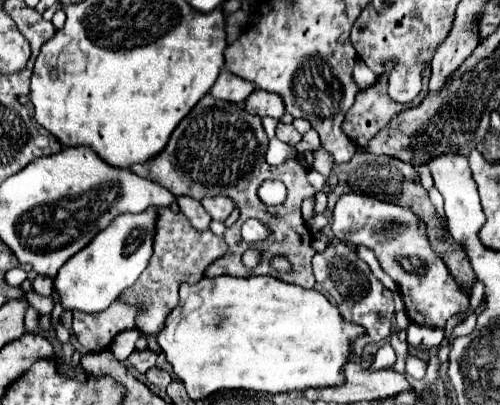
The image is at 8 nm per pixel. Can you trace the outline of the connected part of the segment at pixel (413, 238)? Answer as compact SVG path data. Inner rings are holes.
M344 193L334 207L332 231L336 239L364 245L376 253L382 269L400 285L406 313L414 323L444 329L450 317L454 317L458 311L468 309L468 295L458 289L444 261L436 257L426 237L426 225L410 209L366 195Z

